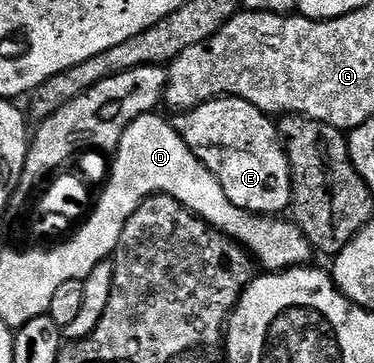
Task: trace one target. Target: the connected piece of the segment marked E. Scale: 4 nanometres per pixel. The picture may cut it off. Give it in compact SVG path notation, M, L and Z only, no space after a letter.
M218 97L216 101L210 101L199 105L195 109L189 109L178 114L174 118L175 130L185 139L189 151L213 171L217 183L229 195L229 203L233 207L241 207L250 213L262 213L264 215L283 215L291 208L291 168L287 152L283 149L283 142L279 139L279 131L276 122L268 114L263 113L253 103L249 103L240 97Z

